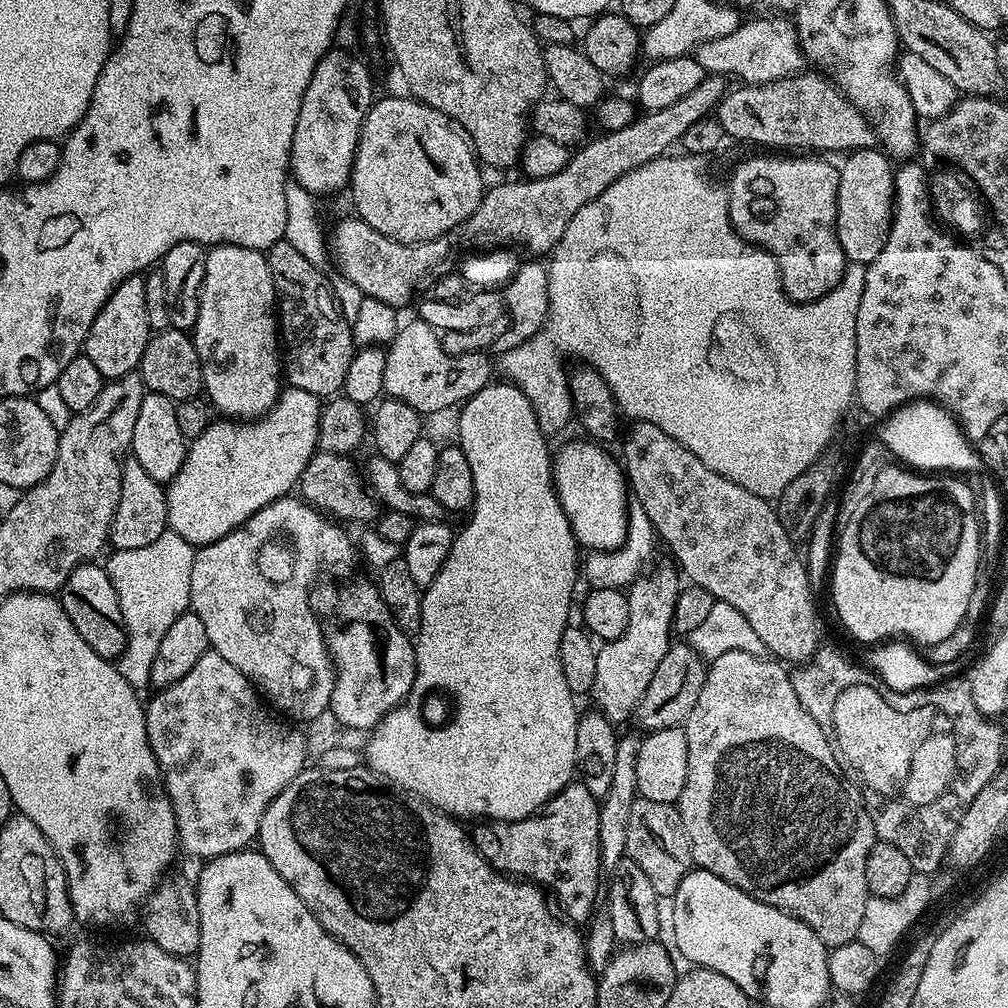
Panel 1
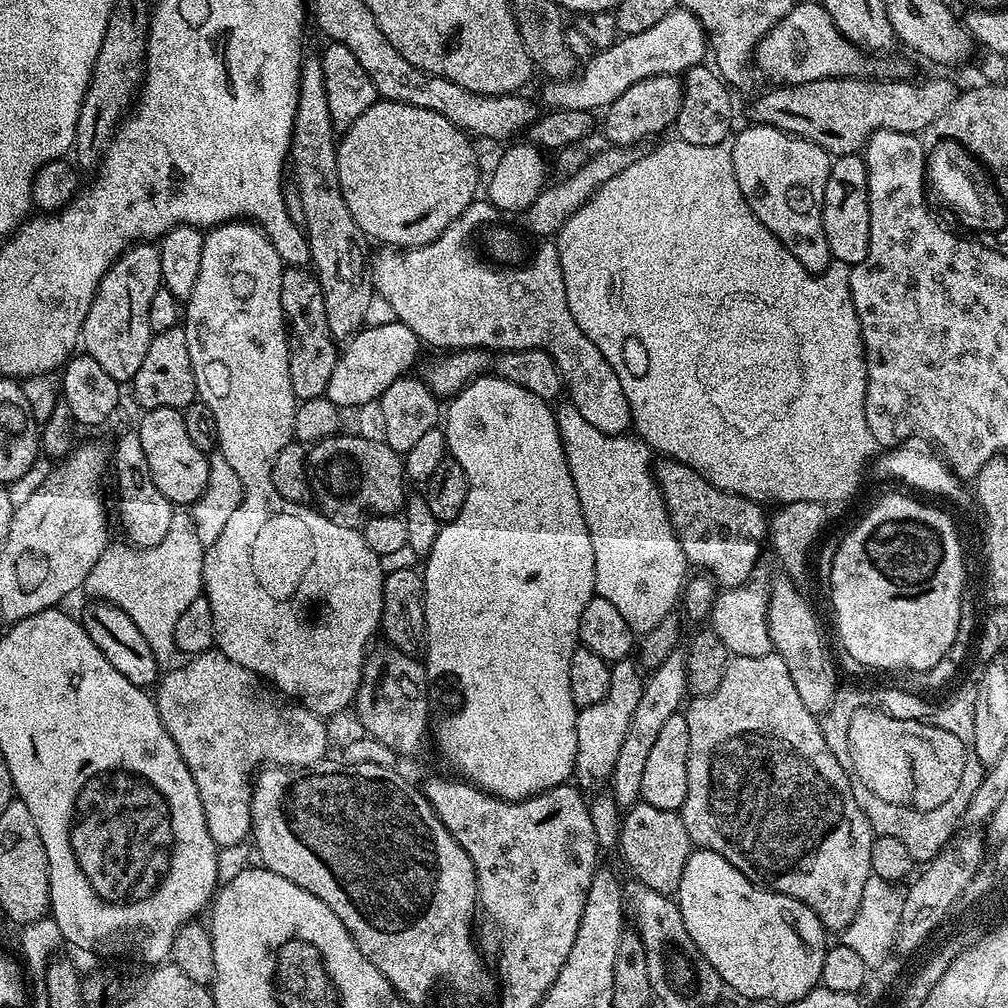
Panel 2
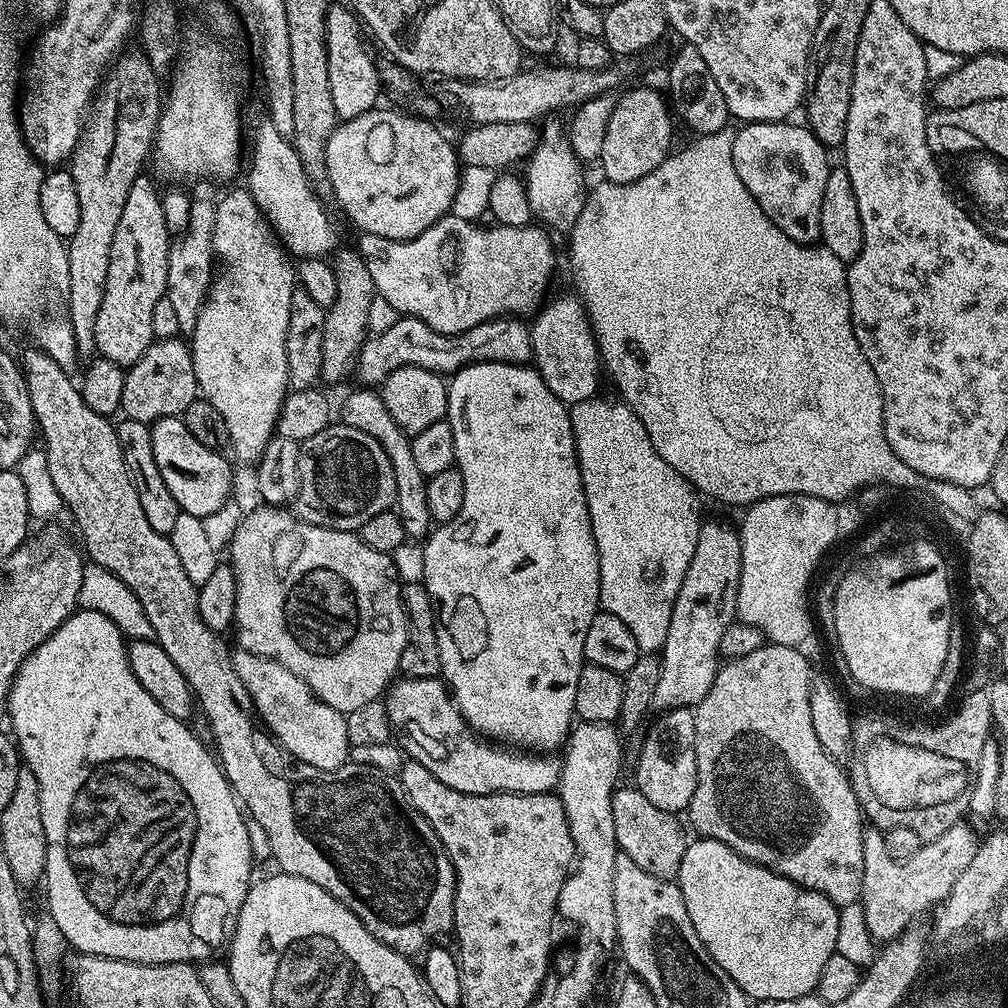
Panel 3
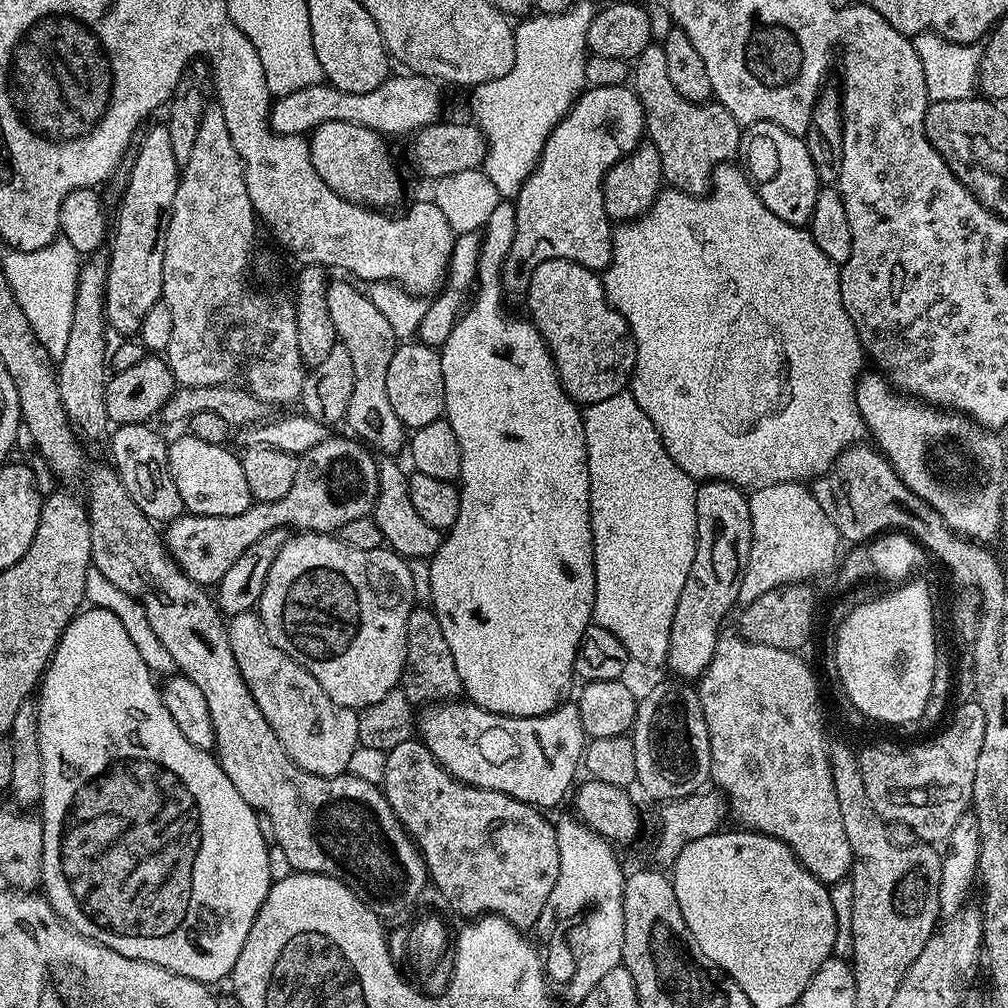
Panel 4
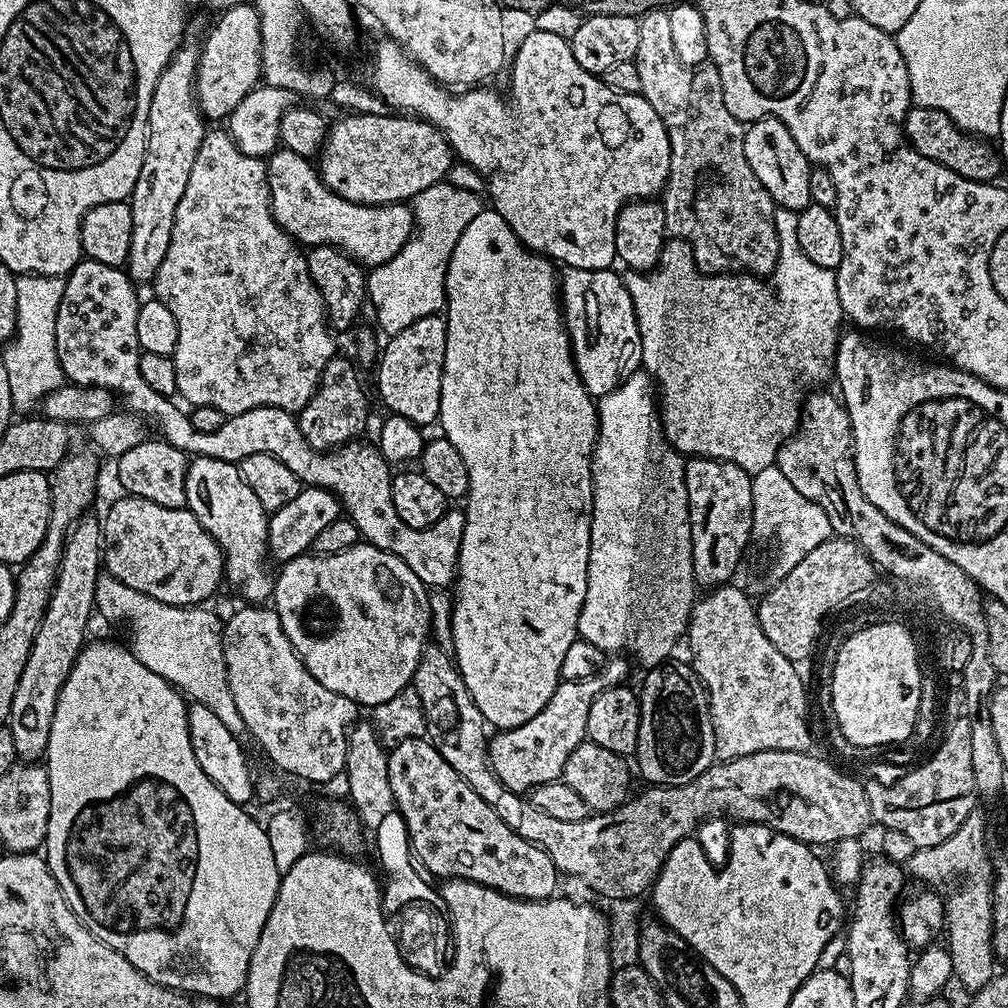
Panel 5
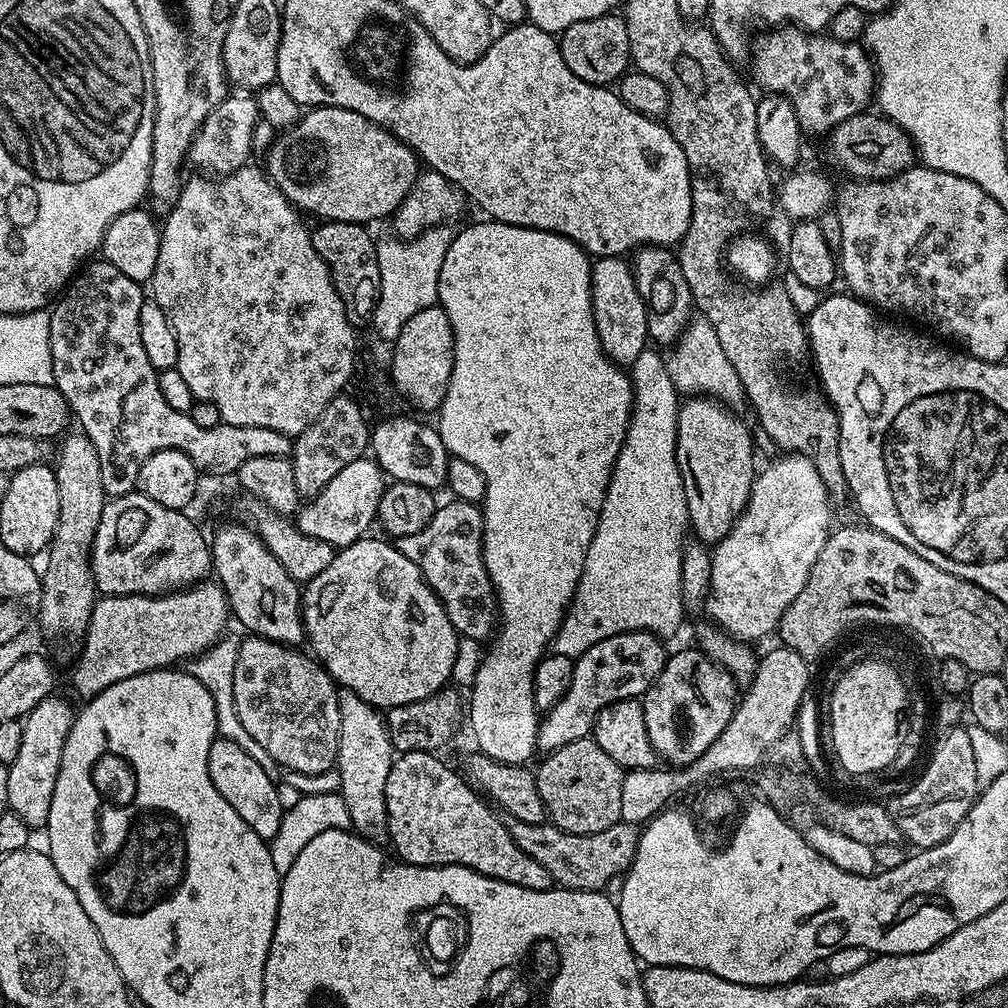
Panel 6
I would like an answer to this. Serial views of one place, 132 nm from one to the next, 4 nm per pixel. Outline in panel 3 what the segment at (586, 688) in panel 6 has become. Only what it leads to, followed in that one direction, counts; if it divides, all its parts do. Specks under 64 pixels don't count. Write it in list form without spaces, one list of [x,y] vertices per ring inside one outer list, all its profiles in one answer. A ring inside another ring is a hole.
[[[397,679],[389,687],[382,703],[395,743],[405,757],[426,766],[426,770],[430,770],[442,786],[450,786],[450,790],[475,796],[495,792],[542,794],[552,792],[559,785],[562,764],[557,757],[556,760],[552,757],[555,755],[537,754],[488,738],[481,739],[465,722],[443,679]]]

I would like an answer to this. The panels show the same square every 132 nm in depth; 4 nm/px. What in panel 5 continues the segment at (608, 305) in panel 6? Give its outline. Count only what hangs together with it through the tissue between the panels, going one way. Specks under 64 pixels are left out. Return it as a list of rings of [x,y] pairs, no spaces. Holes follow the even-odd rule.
[[[568,266],[559,273],[558,295],[560,307],[564,313],[564,325],[572,347],[572,361],[576,363],[576,373],[580,376],[582,386],[592,395],[599,398],[610,394],[630,374],[641,371],[642,338],[636,321],[634,302],[628,293],[627,283],[612,268],[602,270],[582,270],[578,266]]]

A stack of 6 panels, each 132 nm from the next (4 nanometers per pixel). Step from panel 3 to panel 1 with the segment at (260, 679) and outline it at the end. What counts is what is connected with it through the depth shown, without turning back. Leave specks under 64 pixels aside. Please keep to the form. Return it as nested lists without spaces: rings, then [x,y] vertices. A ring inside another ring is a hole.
[[[211,650],[202,654],[202,658],[198,658],[198,662],[194,662],[193,668],[184,677],[178,678],[178,682],[169,684],[167,688],[159,689],[155,695],[156,697],[152,701],[147,701],[144,710],[146,734],[150,738],[150,750],[154,750],[154,758],[160,767],[160,773],[164,776],[164,788],[168,791],[168,797],[176,815],[176,838],[183,855],[185,852],[188,856],[197,856],[200,862],[207,862],[222,854],[245,851],[251,845],[248,843],[251,840],[253,843],[259,837],[260,823],[270,802],[274,802],[274,798],[278,798],[278,794],[282,794],[282,790],[286,790],[286,786],[290,786],[290,782],[294,782],[298,773],[305,771],[304,759],[309,759],[310,756],[305,733],[301,729],[299,732],[298,729],[291,728],[291,726],[296,726],[277,715],[262,699],[258,689],[242,674],[242,670],[230,666],[230,662],[226,662],[226,658],[222,658],[222,654]]]

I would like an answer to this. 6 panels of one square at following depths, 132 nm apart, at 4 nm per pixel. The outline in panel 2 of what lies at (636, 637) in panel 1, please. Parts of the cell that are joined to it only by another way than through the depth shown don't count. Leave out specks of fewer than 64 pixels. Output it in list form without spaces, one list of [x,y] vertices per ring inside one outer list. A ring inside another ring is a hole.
[[[631,659],[615,661],[611,669],[610,690],[606,690],[602,702],[594,702],[594,706],[581,708],[576,714],[575,771],[584,776],[611,777],[614,762],[618,762],[618,750],[622,750],[622,741],[626,739],[626,730],[630,730],[630,718],[634,718],[638,698],[642,698],[645,677]]]

